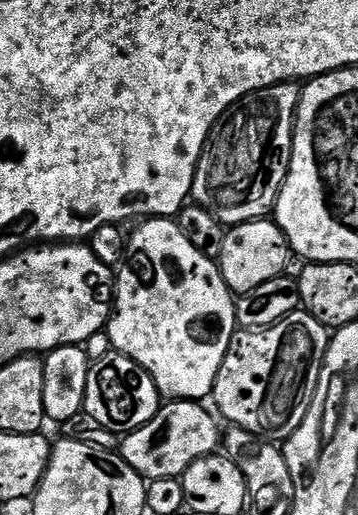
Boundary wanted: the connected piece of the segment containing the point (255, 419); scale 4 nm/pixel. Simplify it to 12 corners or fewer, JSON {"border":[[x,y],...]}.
{"border":[[288,314],[239,328],[212,401],[269,442],[294,434],[318,386],[314,341]]}

